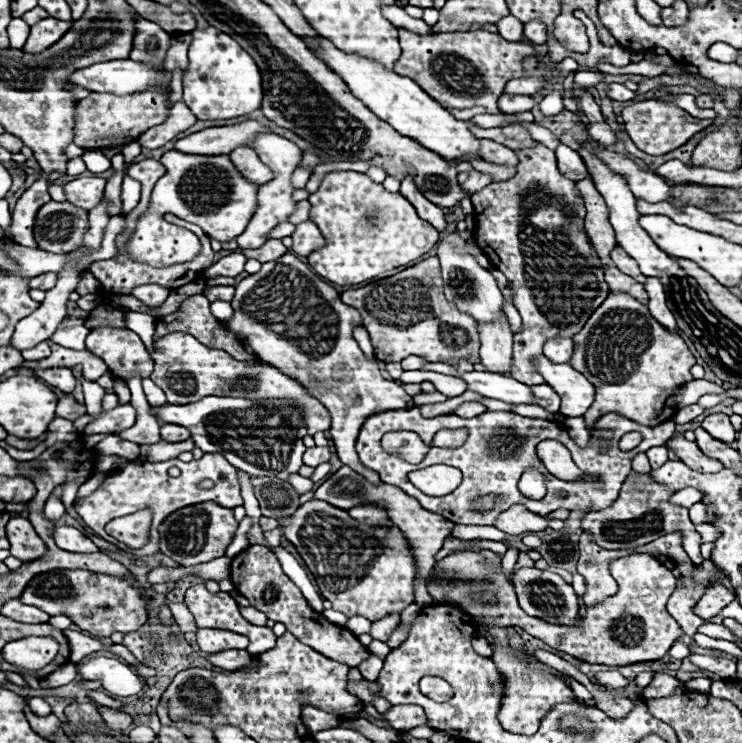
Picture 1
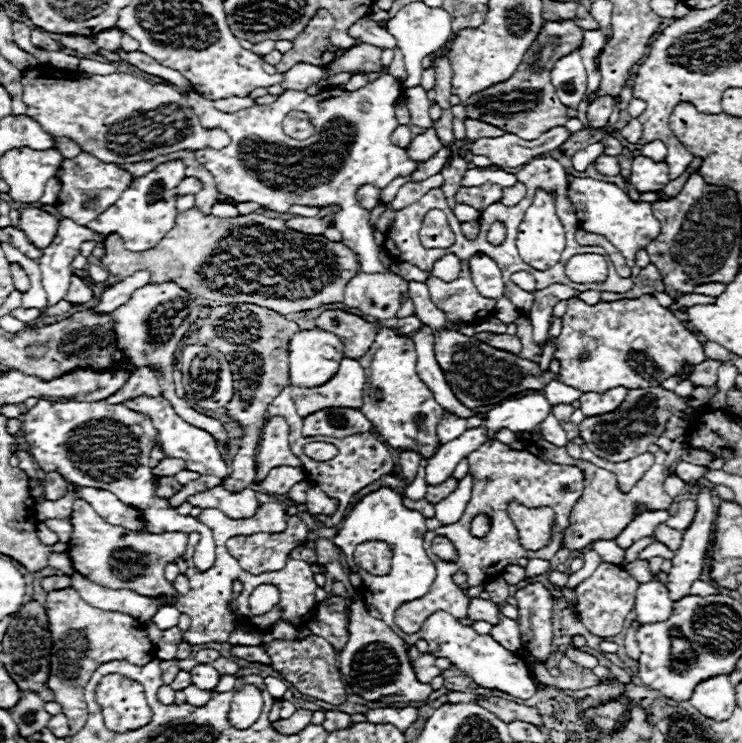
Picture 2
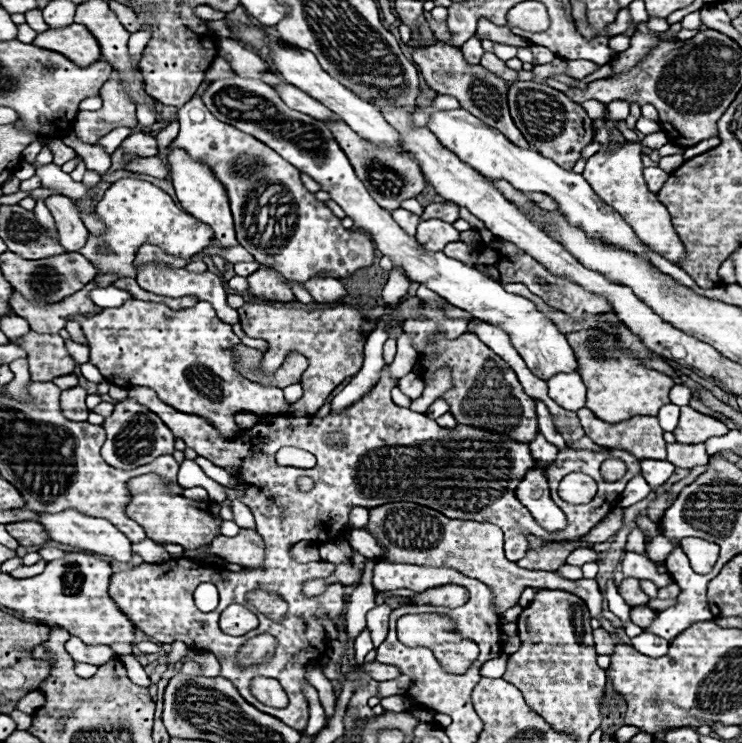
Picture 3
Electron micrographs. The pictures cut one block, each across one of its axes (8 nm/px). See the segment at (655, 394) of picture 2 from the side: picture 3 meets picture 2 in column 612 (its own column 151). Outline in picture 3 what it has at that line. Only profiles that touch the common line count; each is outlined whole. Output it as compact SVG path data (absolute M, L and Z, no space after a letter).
M132 398L118 402L112 416L106 418L102 426L106 428L106 442L102 446L102 456L114 468L130 470L130 468L148 464L150 460L156 460L158 456L166 456L174 452L176 438L172 436L168 426L162 424L162 420L154 412L150 412L146 406L138 404Z

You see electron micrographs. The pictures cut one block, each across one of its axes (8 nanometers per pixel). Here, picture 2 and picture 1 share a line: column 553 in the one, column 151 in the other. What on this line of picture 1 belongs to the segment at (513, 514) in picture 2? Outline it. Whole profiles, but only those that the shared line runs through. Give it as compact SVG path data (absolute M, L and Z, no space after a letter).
M138 510L132 516L123 516L110 521L105 529L108 534L120 542L124 542L128 548L142 548L150 540L150 510Z

